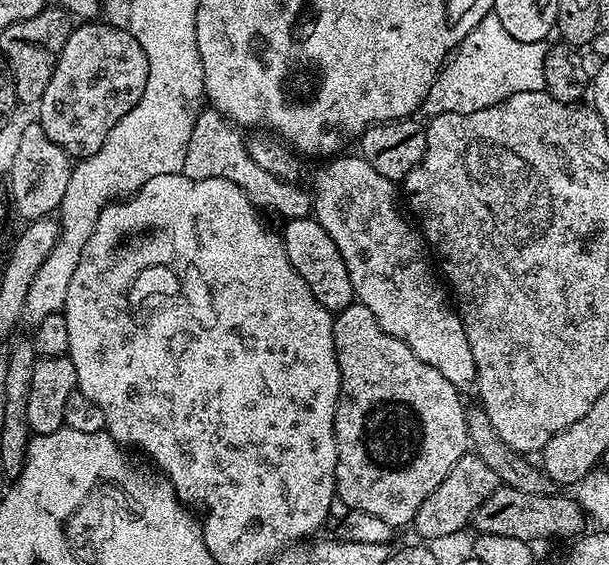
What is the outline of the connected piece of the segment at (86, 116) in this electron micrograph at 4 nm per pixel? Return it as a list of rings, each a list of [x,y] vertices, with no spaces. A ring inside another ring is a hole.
[[[79,23],[72,28],[53,79],[37,106],[37,124],[72,159],[101,151],[109,131],[141,99],[149,75],[145,51],[141,51],[141,43],[137,43],[130,28],[99,24]]]

